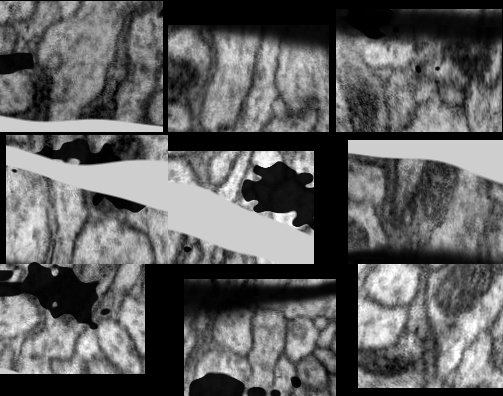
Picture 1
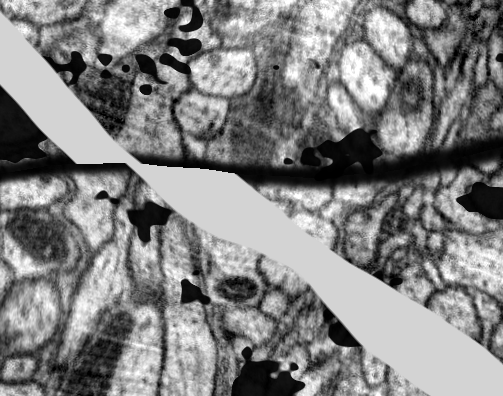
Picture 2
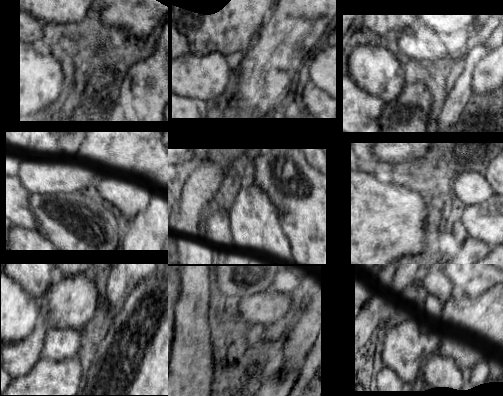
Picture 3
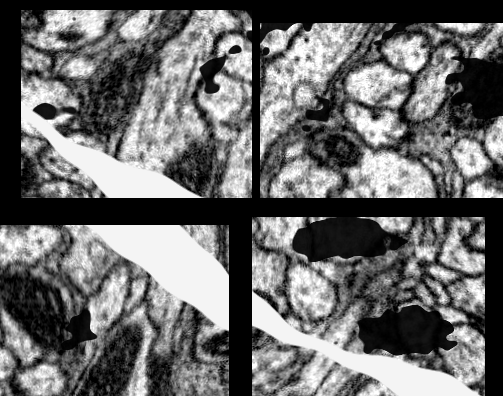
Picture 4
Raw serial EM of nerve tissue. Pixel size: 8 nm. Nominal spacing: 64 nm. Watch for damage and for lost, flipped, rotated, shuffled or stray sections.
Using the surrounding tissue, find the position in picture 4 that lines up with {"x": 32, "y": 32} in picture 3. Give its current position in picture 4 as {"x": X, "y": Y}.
{"x": 33, "y": 60}

